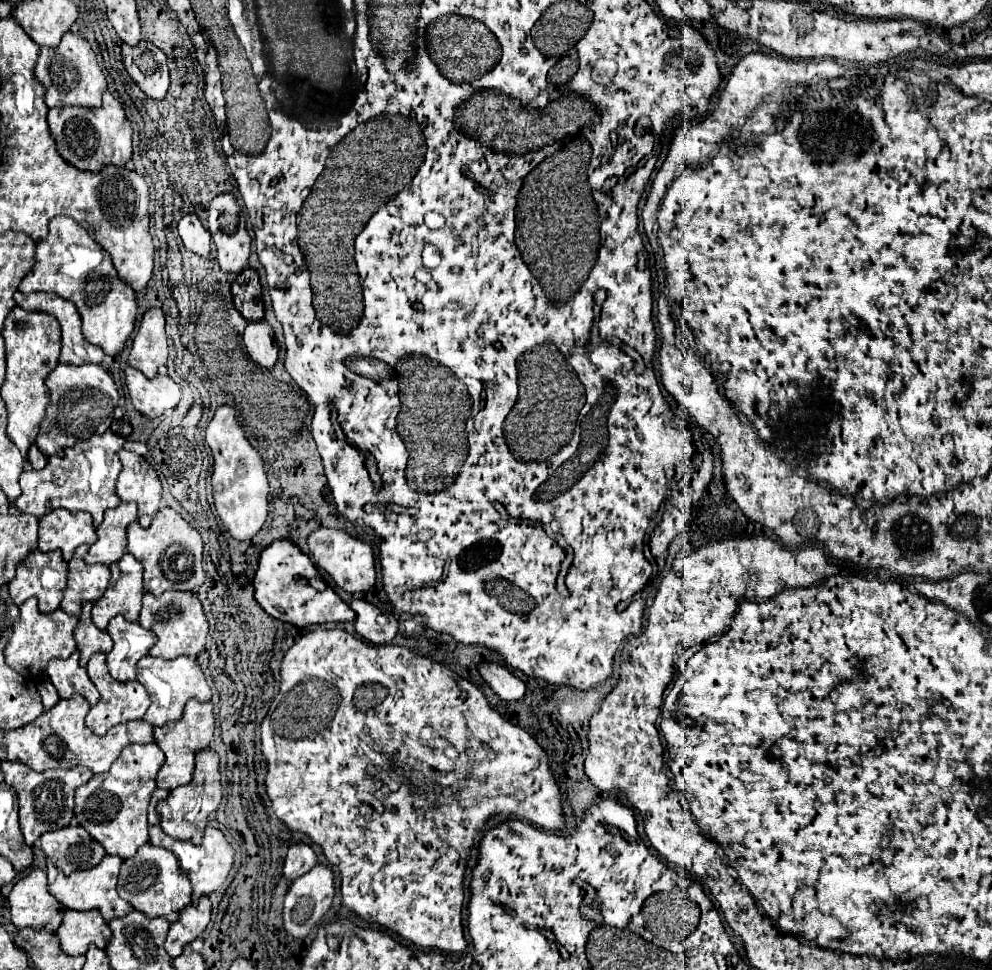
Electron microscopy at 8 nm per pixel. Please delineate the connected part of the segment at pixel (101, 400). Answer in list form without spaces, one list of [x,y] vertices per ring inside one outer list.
[[[57,364],[57,368],[47,376],[45,384],[49,390],[49,404],[35,440],[45,456],[61,456],[67,446],[91,438],[91,434],[103,434],[109,430],[113,422],[113,410],[119,402],[119,392],[103,366]]]

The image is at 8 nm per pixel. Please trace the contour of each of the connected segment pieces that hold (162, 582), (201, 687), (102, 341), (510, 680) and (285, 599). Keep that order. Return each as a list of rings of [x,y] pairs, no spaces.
[[[161,508],[149,528],[141,528],[139,522],[129,524],[127,550],[145,566],[145,592],[155,596],[163,594],[165,590],[195,592],[205,582],[205,572],[201,568],[201,536],[173,508]]]
[[[143,656],[137,662],[137,680],[147,688],[147,692],[151,694],[151,706],[145,712],[143,720],[153,724],[153,726],[165,726],[167,722],[179,720],[183,714],[183,708],[187,704],[187,700],[197,698],[201,702],[209,702],[211,700],[211,688],[203,676],[201,666],[187,658],[187,656],[179,656],[175,660],[163,660],[163,658],[153,658],[153,656]]]
[[[57,216],[49,222],[49,236],[37,244],[35,266],[21,280],[19,292],[53,292],[71,300],[81,314],[83,336],[93,346],[99,346],[105,356],[117,356],[135,328],[135,292],[119,280],[107,252],[103,252],[99,264],[91,264],[89,258],[93,258],[89,256],[89,234],[73,218]]]
[[[483,660],[477,666],[481,678],[491,686],[491,690],[501,698],[501,700],[519,700],[525,694],[525,682],[517,678],[505,664],[501,662],[487,662]]]
[[[275,540],[271,546],[267,546],[257,564],[255,572],[255,598],[261,604],[261,608],[271,614],[277,620],[289,622],[297,628],[307,628],[313,624],[323,624],[323,622],[347,622],[355,618],[355,612],[331,590],[315,590],[307,584],[311,576],[319,576],[315,564],[309,560],[307,554],[303,554],[291,540]]]

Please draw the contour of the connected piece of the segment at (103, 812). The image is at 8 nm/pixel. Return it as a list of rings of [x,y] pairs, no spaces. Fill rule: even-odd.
[[[131,744],[123,748],[121,756],[107,772],[95,774],[87,784],[75,790],[75,818],[107,854],[127,860],[133,858],[139,846],[149,842],[147,806],[155,790],[155,776],[163,762],[165,754],[157,744]]]

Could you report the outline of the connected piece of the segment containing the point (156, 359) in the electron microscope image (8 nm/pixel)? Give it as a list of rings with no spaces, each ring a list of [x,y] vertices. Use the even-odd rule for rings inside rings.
[[[149,308],[139,324],[139,332],[133,340],[129,364],[141,370],[147,378],[159,374],[167,362],[167,334],[165,314],[159,308]]]

